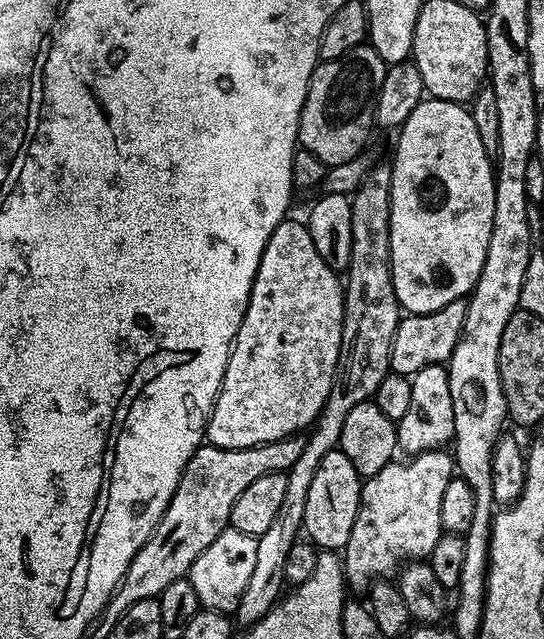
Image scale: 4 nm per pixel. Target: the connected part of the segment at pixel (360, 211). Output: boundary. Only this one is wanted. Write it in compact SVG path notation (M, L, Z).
M387 161L369 169L356 193L351 195L350 212L350 264L346 271L346 285L342 290L342 321L340 323L340 351L334 371L332 387L326 395L323 414L317 417L307 435L302 456L288 469L286 496L270 528L257 537L258 553L254 572L247 581L241 603L234 613L237 623L260 622L272 607L280 601L286 590L286 560L290 548L298 540L306 516L306 496L310 496L310 483L314 472L322 464L326 452L337 449L342 436L342 424L350 416L350 408L369 401L375 395L378 384L390 372L388 360L390 344L402 317L400 301L392 283L392 261L390 260L390 184L392 168Z

